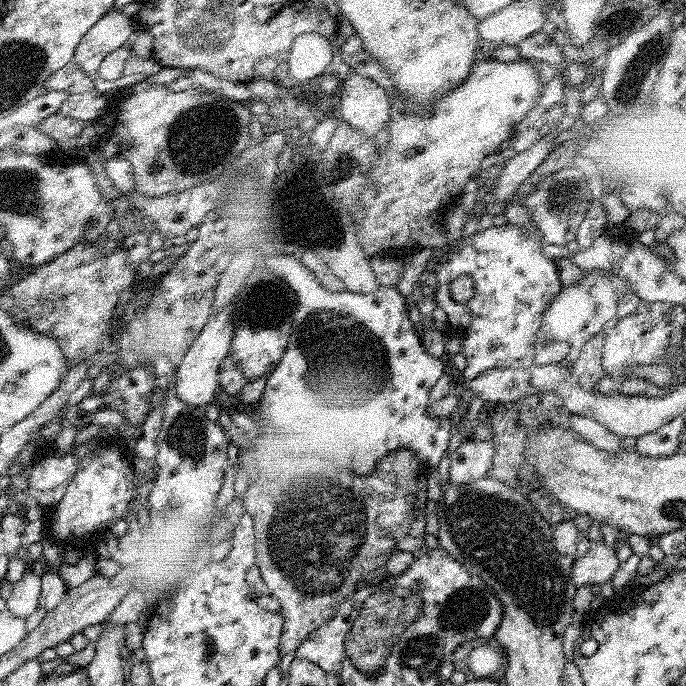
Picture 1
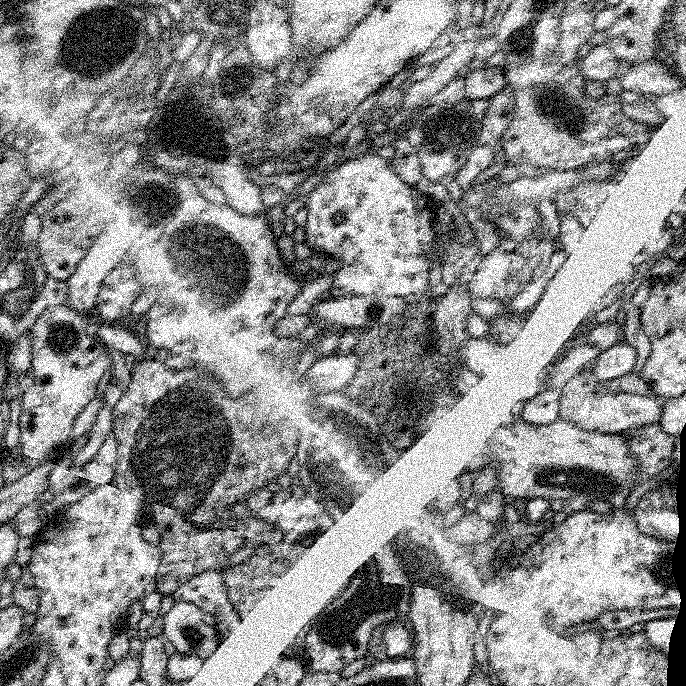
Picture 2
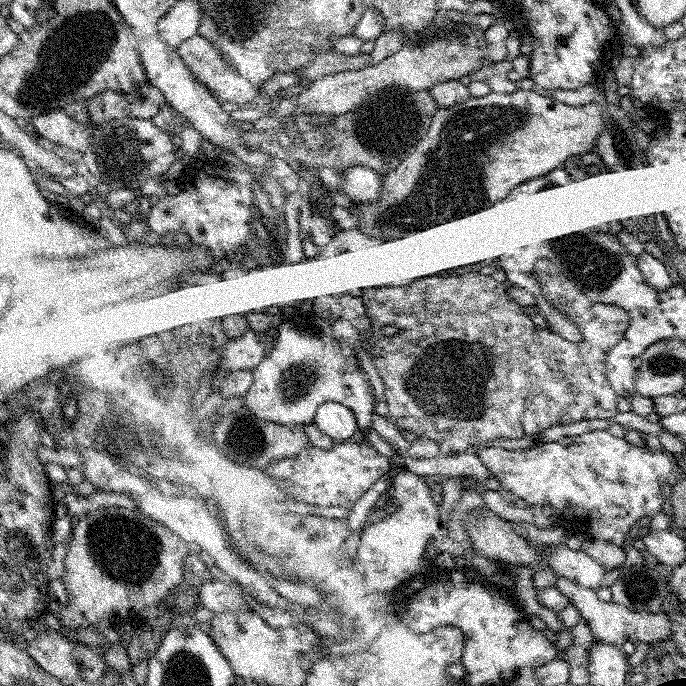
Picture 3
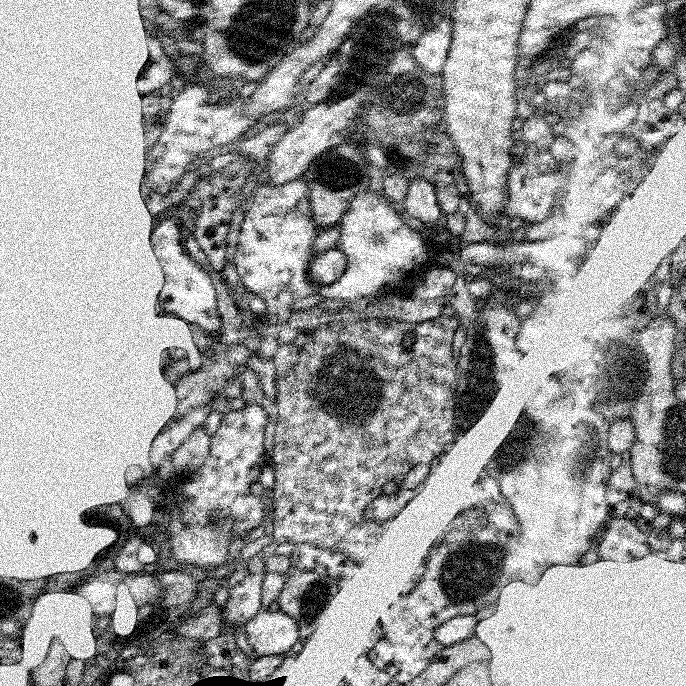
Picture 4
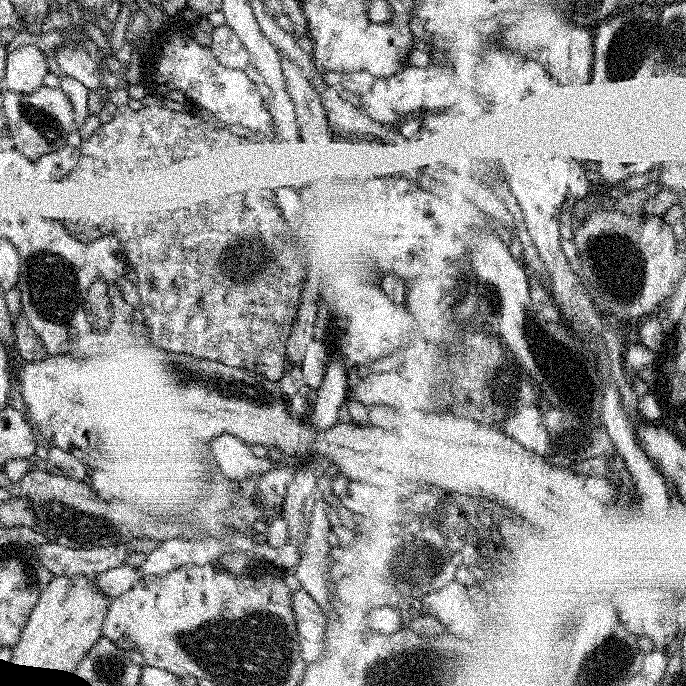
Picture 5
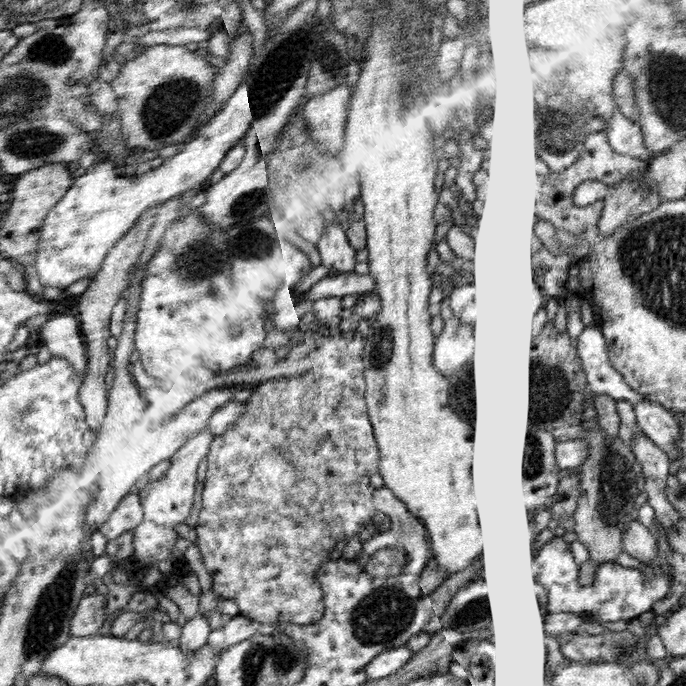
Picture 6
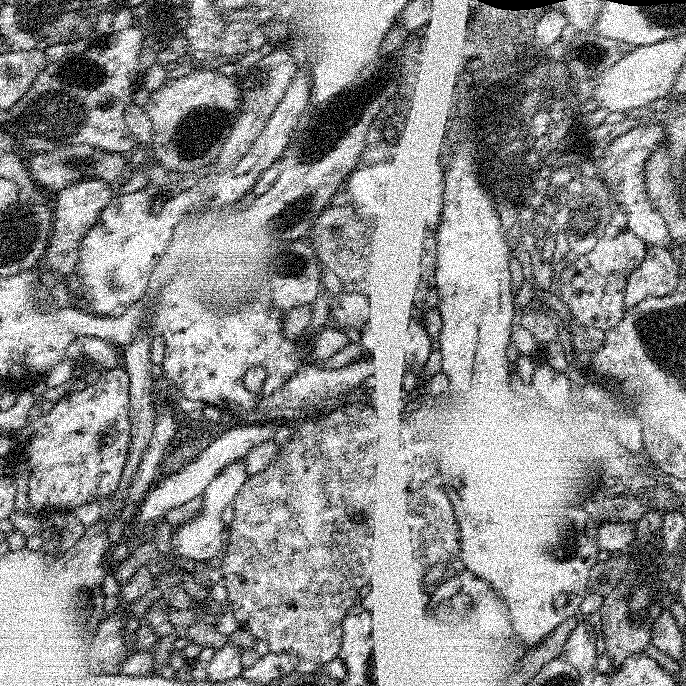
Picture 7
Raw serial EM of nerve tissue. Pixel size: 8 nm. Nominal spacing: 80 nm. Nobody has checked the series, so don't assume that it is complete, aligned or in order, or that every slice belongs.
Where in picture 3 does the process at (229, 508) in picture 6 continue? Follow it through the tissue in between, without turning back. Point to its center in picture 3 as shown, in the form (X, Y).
(468, 366)

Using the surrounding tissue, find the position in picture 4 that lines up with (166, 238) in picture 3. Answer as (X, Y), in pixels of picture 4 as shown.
(511, 134)

